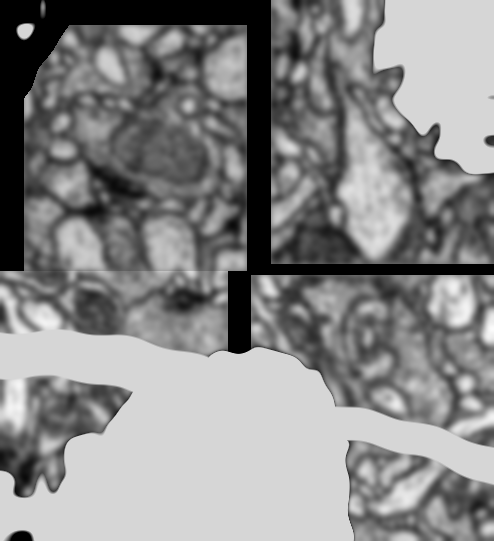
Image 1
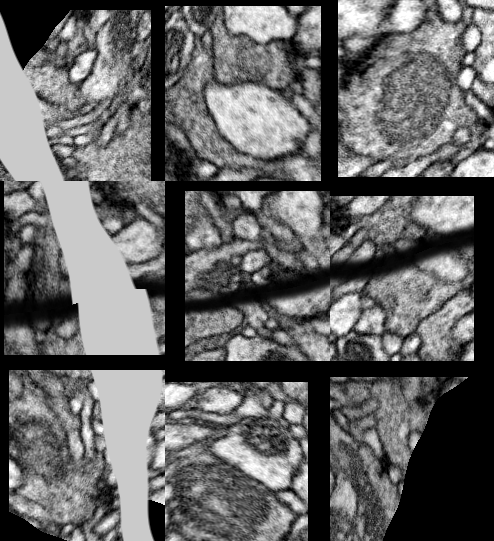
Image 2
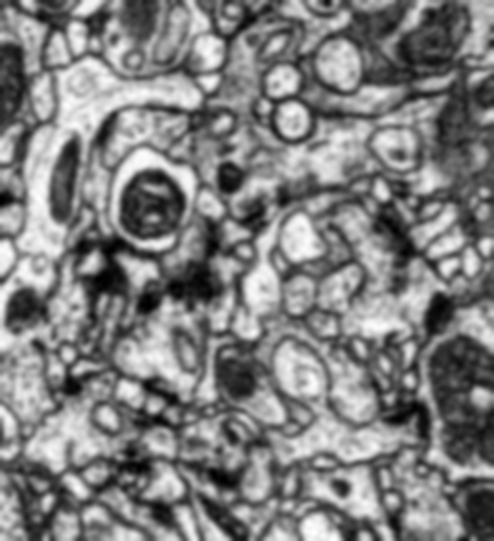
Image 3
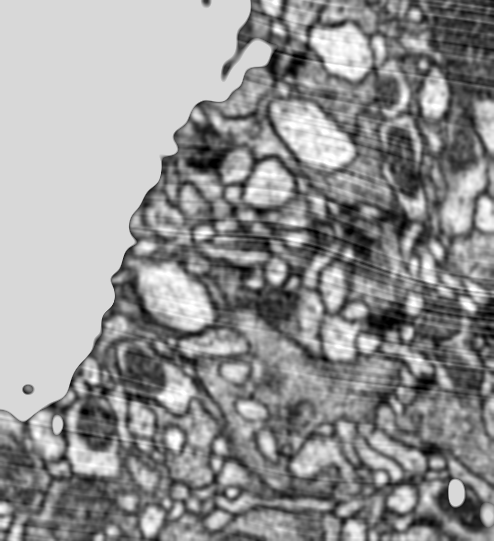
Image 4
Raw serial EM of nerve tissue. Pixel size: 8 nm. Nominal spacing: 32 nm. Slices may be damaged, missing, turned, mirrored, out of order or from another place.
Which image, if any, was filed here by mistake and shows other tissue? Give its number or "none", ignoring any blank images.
3

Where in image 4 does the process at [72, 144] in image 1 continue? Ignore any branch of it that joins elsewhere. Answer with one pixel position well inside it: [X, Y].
[271, 1]

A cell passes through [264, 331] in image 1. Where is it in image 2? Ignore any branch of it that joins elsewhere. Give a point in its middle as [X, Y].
[207, 235]

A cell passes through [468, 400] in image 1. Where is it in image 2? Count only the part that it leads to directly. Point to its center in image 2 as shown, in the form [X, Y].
[75, 404]

